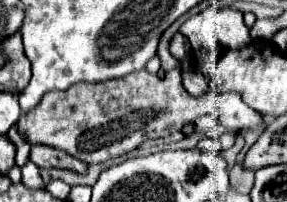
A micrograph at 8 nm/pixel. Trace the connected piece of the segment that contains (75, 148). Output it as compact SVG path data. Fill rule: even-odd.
M174 67L166 73L164 81L158 75L148 73L146 69L134 71L130 75L124 75L122 79L112 79L106 83L76 83L74 87L66 91L50 91L38 107L18 121L18 131L26 133L28 143L42 143L56 149L66 151L68 155L84 161L84 163L104 163L112 157L124 155L132 149L136 149L144 139L156 139L166 137L174 131L180 131L186 123L194 121L196 117L212 113L216 115L216 121L224 125L228 131L244 131L244 129L258 129L264 125L264 119L258 111L246 107L242 99L234 93L206 93L200 97L192 97L182 87L182 67Z

